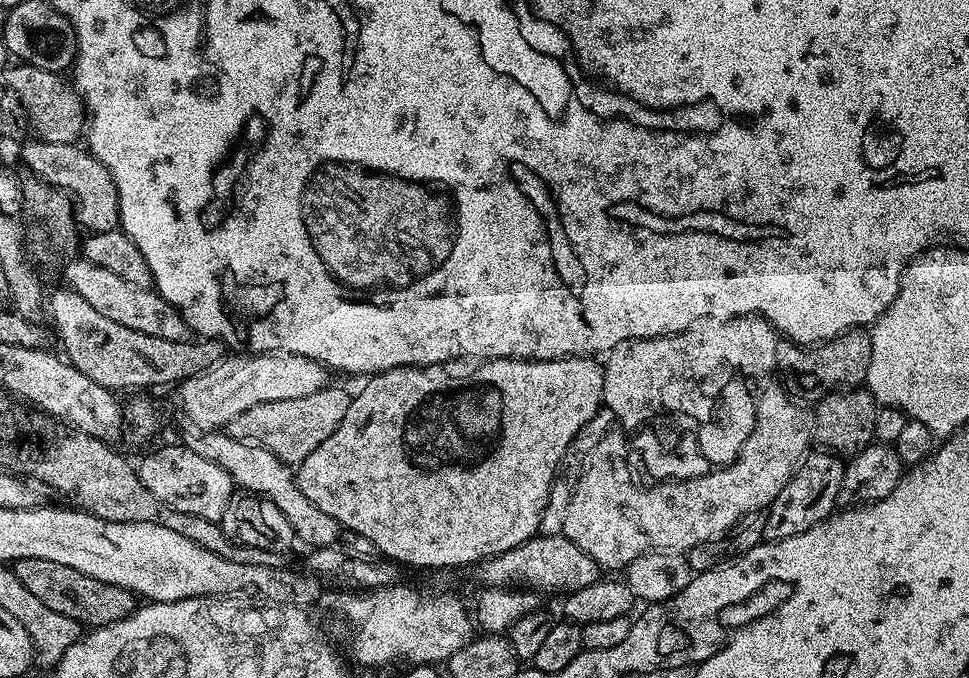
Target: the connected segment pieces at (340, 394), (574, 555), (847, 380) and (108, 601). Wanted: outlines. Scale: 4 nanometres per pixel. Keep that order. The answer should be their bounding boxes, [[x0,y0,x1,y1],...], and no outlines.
[[226,386,352,466],[470,534,602,594],[776,328,872,390],[14,558,138,626]]

